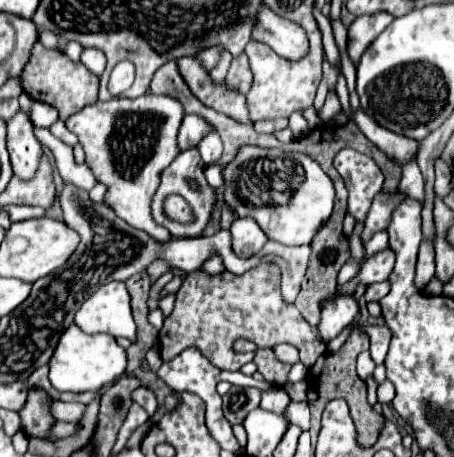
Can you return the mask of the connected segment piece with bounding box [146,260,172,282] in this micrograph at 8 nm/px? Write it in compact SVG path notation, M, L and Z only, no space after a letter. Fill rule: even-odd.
M156 260L156 262L152 262L152 264L146 268L146 272L148 272L148 276L150 276L150 282L158 280L158 278L160 278L164 272L168 272L168 270L172 270L172 266L166 264L166 262L162 262L162 260Z

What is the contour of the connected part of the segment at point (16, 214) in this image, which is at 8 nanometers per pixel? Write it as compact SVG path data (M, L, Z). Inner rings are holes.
M6 206L4 210L8 212L10 222L26 220L26 218L40 218L40 216L44 216L44 210L42 210L42 208L34 208L34 206Z

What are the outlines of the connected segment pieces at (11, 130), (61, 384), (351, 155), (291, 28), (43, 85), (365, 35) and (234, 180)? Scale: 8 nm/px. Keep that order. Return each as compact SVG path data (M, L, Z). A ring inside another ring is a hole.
M22 110L6 120L6 148L14 174L20 178L32 178L38 168L38 158L42 156L42 144L34 136L32 122Z
M68 326L48 362L50 384L60 392L96 392L102 386L112 386L126 370L126 350L116 344L110 334L84 334L78 326Z
M340 150L336 154L336 170L348 188L348 214L362 224L374 196L382 188L384 176L370 156L354 150Z
M270 8L258 12L254 40L266 42L276 54L288 60L302 60L308 54L306 32L298 24L274 14Z
M40 44L32 48L32 54L18 76L22 90L38 102L46 102L60 112L60 120L66 120L70 114L82 110L82 106L94 104L98 100L98 84L100 78L94 76L82 62L72 62L66 54L60 54L58 50L48 50Z
M374 14L374 16L358 16L350 26L348 26L348 56L354 64L358 64L360 56L364 50L374 42L374 38L394 20L390 14Z
M242 146L238 148L232 162L222 170L224 178L224 202L238 218L252 218L258 222L268 240L280 244L310 244L314 234L326 224L326 218L332 214L334 206L334 186L332 180L324 174L318 162L310 160L300 152L284 152L280 148L262 148L262 146Z

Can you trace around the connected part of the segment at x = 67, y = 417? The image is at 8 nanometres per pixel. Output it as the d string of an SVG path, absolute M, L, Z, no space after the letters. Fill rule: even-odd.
M52 402L50 404L50 414L54 416L54 420L62 420L62 422L78 422L80 416L84 414L84 404L78 402Z

